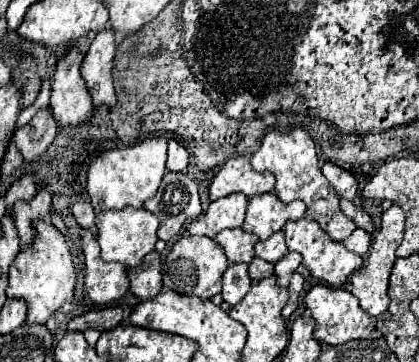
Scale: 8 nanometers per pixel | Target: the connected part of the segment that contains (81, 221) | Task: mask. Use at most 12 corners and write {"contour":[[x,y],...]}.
{"contour":[[78,201],[72,215],[80,227],[94,229],[94,209],[88,201]]}

